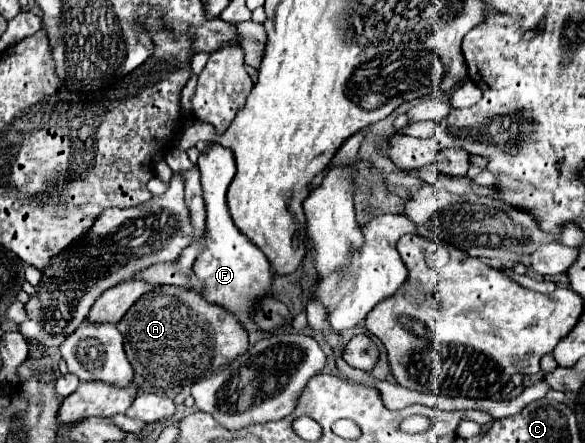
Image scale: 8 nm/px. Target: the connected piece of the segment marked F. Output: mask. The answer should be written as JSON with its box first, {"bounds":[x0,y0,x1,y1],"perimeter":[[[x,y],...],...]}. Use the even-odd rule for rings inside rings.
{"bounds":[193,145,273,331],"perimeter":[[[211,145],[199,155],[197,167],[201,171],[201,187],[203,187],[203,201],[205,201],[205,211],[207,211],[207,241],[203,253],[195,259],[193,271],[195,277],[201,281],[203,289],[199,291],[205,301],[223,307],[225,311],[233,313],[241,327],[245,331],[253,329],[253,319],[251,315],[255,313],[255,307],[261,299],[271,295],[271,285],[273,285],[273,269],[265,253],[249,241],[247,235],[243,235],[229,213],[227,207],[227,187],[235,177],[235,161],[233,153],[229,149],[223,149],[221,145]]]}

